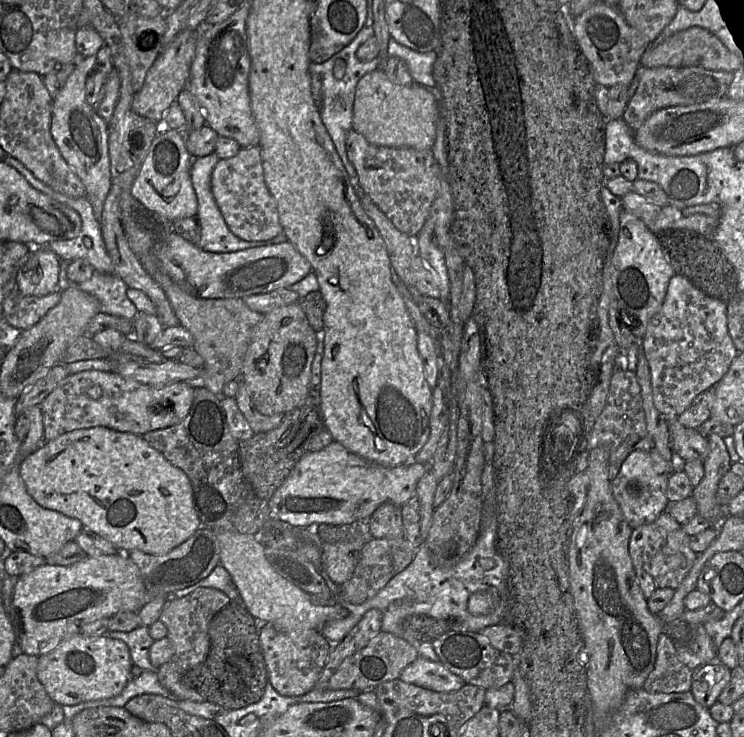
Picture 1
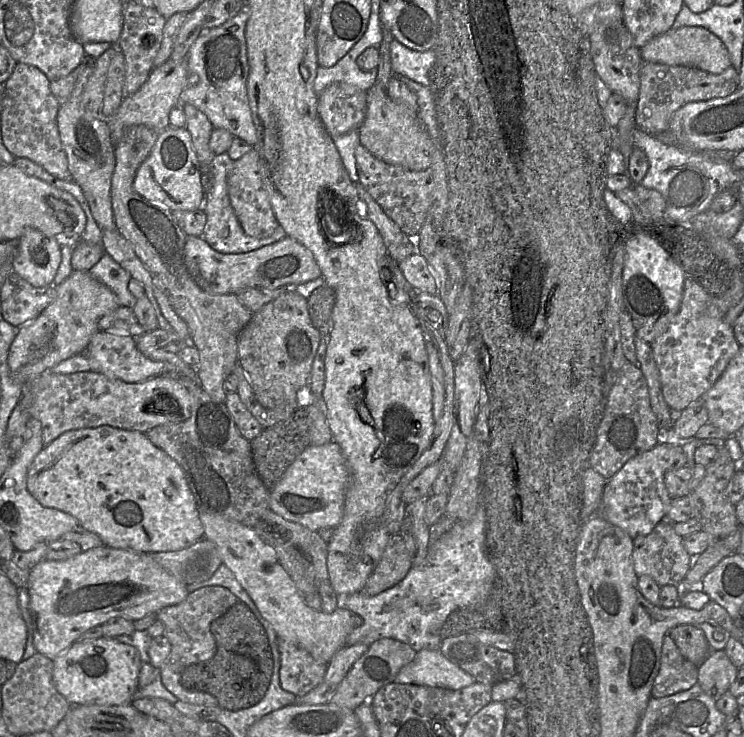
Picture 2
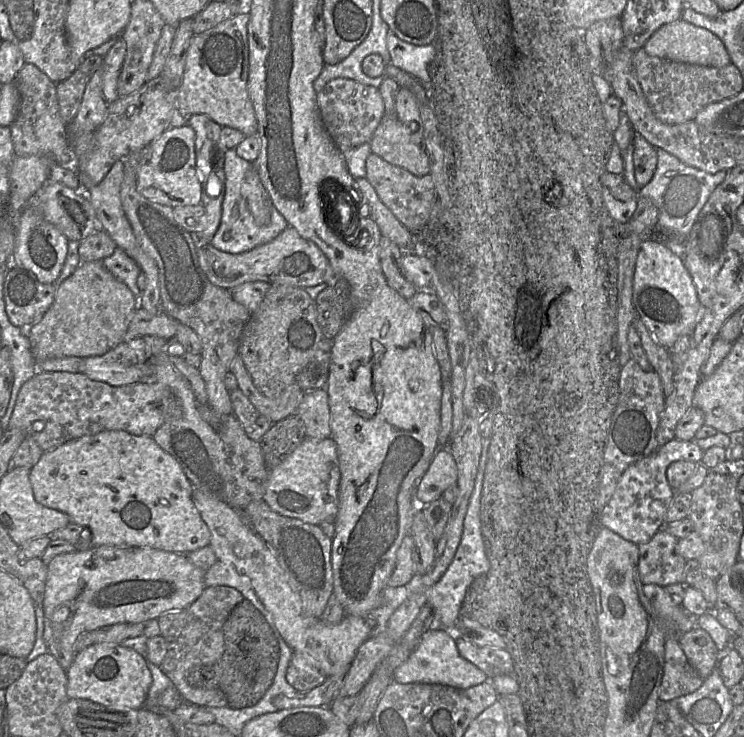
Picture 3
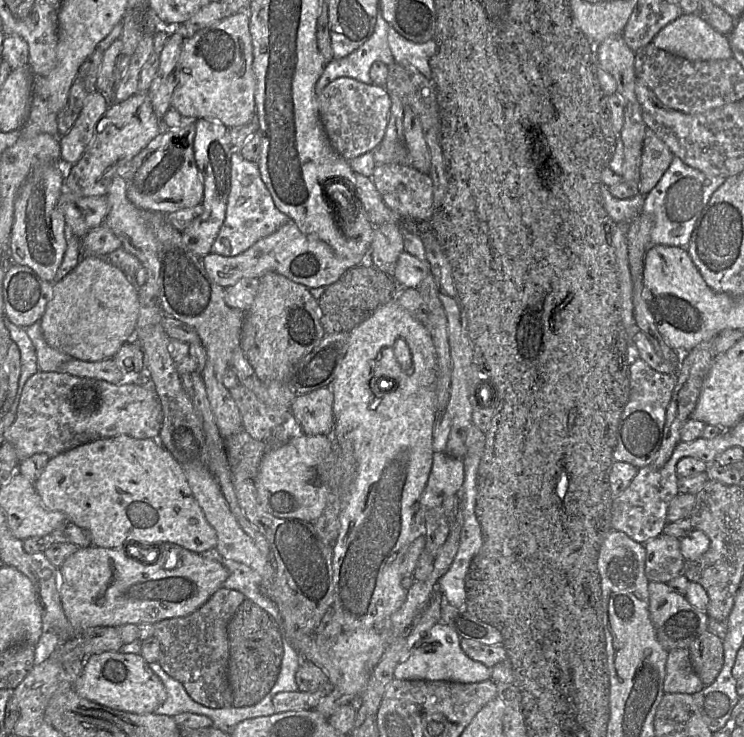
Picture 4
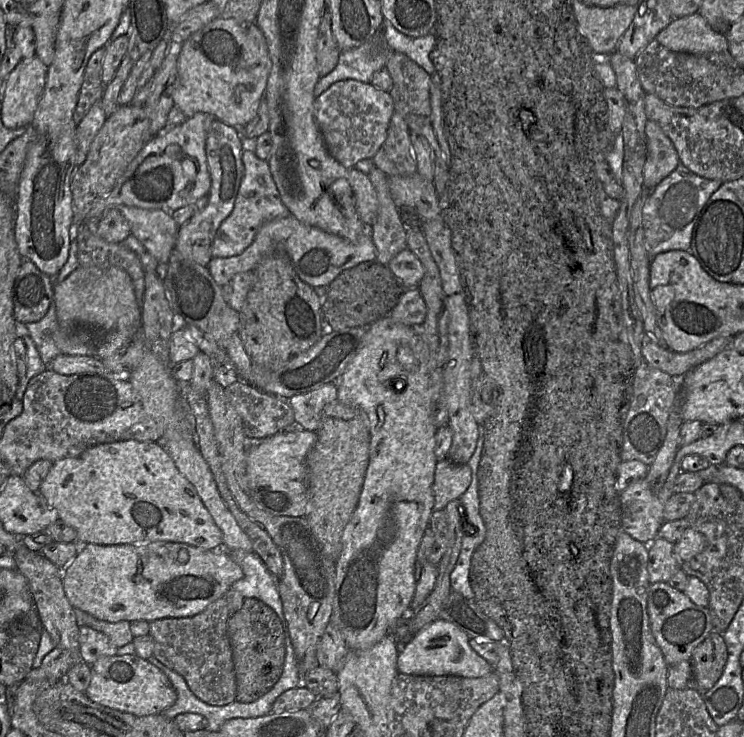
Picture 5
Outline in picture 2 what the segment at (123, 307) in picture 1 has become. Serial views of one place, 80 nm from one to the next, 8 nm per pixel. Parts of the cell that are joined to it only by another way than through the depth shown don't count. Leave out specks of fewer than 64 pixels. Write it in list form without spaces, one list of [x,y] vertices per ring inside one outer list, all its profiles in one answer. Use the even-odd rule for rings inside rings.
[[[105,253],[88,272],[115,293],[119,306],[134,308],[138,299],[128,290],[131,275],[111,256]]]

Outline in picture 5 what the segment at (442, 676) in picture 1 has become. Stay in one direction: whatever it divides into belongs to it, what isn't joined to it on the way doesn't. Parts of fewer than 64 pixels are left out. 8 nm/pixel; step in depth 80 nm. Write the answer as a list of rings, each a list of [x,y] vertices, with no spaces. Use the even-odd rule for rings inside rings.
[[[440,618],[422,628],[402,648],[397,660],[398,673],[407,675],[445,676],[465,678],[485,676],[493,666],[478,655],[471,647],[469,637],[454,624]]]

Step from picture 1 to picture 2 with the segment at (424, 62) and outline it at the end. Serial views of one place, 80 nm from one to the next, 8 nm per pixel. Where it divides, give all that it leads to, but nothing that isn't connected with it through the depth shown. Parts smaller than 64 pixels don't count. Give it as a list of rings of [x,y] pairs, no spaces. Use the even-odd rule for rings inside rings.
[[[392,39],[389,49],[395,75],[412,79],[425,86],[430,85],[429,70],[436,61],[434,49],[415,51],[396,39]]]

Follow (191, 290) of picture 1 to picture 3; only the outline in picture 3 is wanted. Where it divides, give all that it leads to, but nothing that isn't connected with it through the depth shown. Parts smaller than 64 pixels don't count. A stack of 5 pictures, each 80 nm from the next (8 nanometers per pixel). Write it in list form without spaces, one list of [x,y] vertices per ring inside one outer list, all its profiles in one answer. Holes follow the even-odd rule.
[[[290,226],[271,242],[240,254],[221,252],[211,244],[198,247],[196,234],[191,235],[201,269],[212,284],[227,290],[246,282],[307,288],[319,284],[332,285],[342,278],[335,273],[328,258],[316,244],[301,237],[297,230]]]

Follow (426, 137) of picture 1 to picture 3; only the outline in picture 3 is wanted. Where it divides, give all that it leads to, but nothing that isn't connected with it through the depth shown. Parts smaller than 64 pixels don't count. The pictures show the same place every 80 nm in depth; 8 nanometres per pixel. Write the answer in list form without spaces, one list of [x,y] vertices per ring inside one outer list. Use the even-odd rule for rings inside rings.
[[[385,115],[370,142],[372,153],[416,176],[430,173],[430,161],[419,136],[396,115]]]

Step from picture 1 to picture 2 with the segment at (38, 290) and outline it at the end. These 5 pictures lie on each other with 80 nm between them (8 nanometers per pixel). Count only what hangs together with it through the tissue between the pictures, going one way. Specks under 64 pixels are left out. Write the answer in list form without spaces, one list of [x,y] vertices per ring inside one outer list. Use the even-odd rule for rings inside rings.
[[[28,228],[18,239],[12,267],[22,279],[34,287],[52,285],[62,257],[62,241]]]

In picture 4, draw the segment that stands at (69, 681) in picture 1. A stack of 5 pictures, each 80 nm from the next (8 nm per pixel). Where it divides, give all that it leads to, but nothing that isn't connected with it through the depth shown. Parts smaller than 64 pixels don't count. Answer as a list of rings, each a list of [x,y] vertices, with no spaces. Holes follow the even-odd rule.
[[[108,651],[86,658],[83,673],[73,684],[77,695],[114,710],[147,714],[161,706],[166,698],[166,690],[140,654]]]

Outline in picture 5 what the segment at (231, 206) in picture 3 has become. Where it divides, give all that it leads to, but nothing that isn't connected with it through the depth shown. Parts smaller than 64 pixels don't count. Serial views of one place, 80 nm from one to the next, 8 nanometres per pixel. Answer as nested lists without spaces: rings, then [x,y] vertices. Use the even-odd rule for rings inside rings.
[[[253,150],[242,154],[244,176],[231,214],[221,223],[211,247],[212,257],[227,258],[241,254],[253,242],[258,230],[266,222],[290,214],[281,201],[267,160],[260,159]]]

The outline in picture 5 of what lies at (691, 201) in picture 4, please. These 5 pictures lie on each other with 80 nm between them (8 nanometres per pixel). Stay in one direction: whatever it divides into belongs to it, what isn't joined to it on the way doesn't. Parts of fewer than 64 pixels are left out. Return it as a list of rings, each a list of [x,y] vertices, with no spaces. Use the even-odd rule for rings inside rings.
[[[680,162],[673,172],[651,190],[642,209],[644,248],[650,260],[662,252],[690,250],[697,217],[722,183],[697,175]]]

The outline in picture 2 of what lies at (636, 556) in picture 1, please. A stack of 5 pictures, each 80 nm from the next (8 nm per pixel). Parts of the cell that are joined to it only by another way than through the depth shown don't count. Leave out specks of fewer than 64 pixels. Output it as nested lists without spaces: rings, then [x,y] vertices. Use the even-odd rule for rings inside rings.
[[[663,520],[645,536],[634,538],[633,565],[637,576],[649,576],[661,587],[680,585],[690,570],[694,558],[685,550],[683,537],[677,534],[673,523]]]

